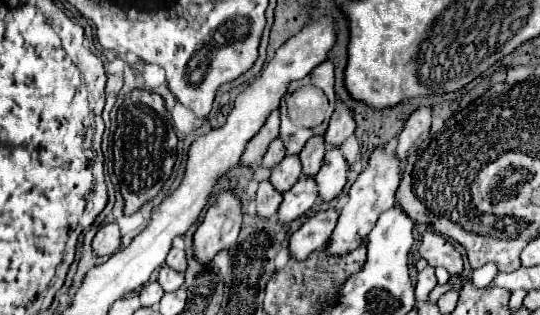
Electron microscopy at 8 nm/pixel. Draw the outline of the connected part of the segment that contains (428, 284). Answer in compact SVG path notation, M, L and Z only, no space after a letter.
M428 265L426 269L422 269L418 273L418 281L416 281L416 291L432 291L436 287L436 275L434 269Z

